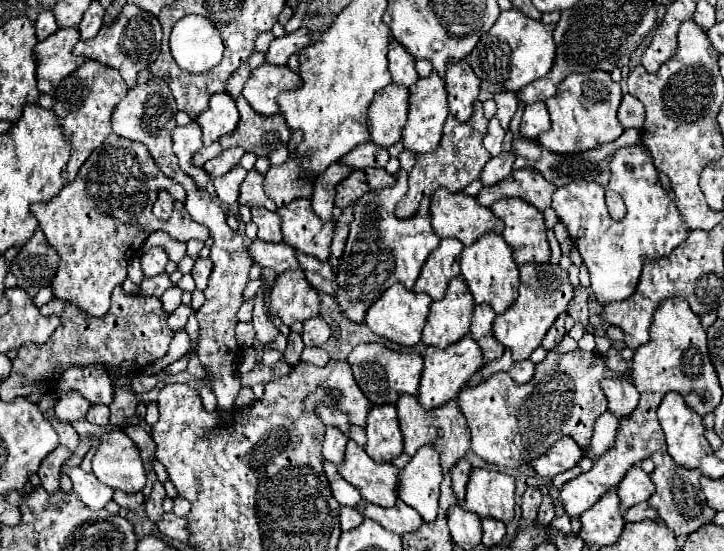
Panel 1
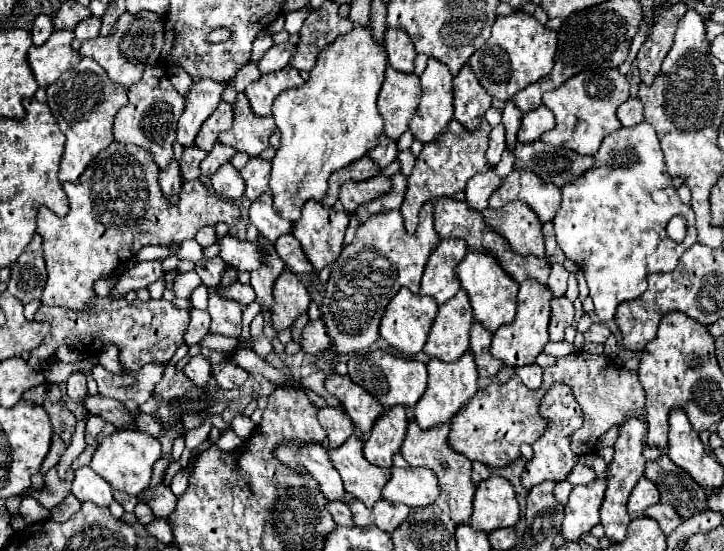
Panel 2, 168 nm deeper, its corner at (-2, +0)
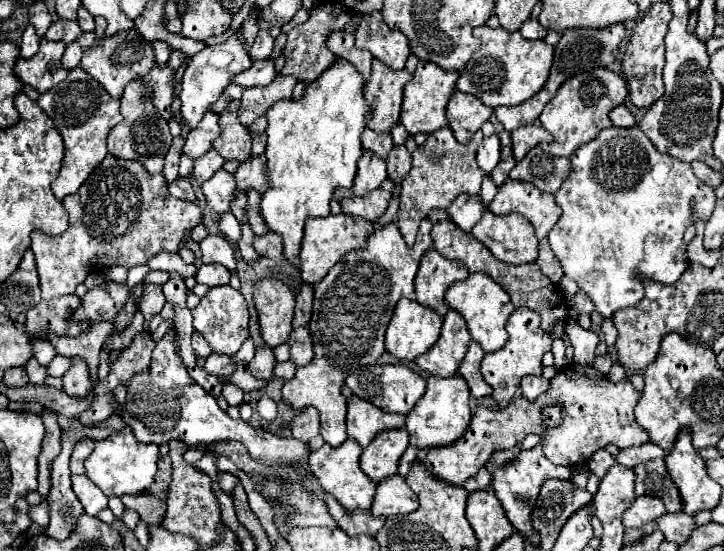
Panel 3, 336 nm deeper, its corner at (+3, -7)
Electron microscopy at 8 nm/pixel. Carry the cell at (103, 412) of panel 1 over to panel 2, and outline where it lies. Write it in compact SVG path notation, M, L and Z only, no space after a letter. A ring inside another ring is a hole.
M91 414L89 418L87 418L87 444L93 444L95 442L95 438L97 438L97 434L103 430L103 426L105 426L105 420L101 418L101 416L95 416L95 414Z

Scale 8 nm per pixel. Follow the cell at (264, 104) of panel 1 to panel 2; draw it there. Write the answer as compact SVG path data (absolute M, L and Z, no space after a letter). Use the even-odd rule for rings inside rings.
M289 66L289 70L283 68L277 72L263 74L259 80L249 84L249 88L245 90L245 96L249 98L251 110L257 116L269 116L273 100L281 92L291 90L291 88L301 88L301 86L303 86L303 78L299 76L299 70Z

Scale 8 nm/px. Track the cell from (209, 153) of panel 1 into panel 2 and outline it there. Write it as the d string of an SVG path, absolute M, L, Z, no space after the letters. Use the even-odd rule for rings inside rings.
M199 148L183 150L181 170L183 170L183 178L185 178L185 180L195 180L195 178L201 176L199 164L201 164L201 160L205 160L205 156L207 156L207 152L205 152L205 150L199 150Z

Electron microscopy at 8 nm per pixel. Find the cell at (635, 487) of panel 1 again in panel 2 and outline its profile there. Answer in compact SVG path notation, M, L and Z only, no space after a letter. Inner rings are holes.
M645 476L637 482L637 486L633 488L629 502L627 502L627 510L633 512L643 512L647 506L659 502L659 492L655 488L655 484L651 480L647 480Z

